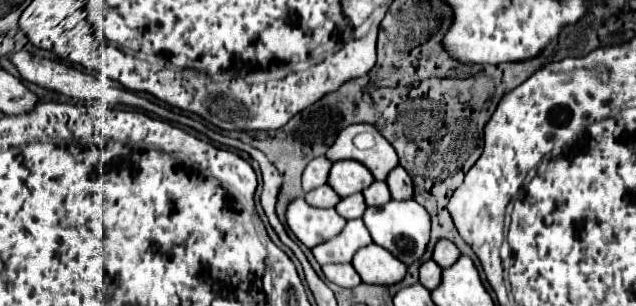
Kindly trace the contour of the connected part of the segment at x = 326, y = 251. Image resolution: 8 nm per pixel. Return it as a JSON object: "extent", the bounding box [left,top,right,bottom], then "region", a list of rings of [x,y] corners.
{"extent":[313,219,371,265],"region":[[[361,219],[347,221],[345,229],[329,239],[329,243],[319,243],[313,247],[313,255],[319,265],[325,263],[349,263],[359,247],[365,247],[371,243],[371,235]]]}

